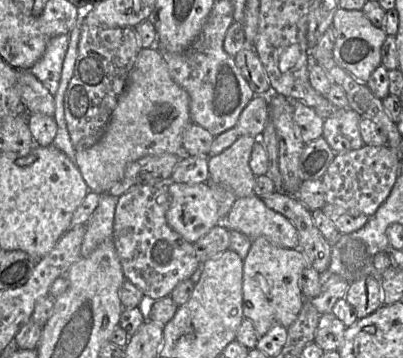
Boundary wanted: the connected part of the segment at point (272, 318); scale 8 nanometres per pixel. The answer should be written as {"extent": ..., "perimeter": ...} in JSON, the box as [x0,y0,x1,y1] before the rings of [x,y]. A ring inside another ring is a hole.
{"extent":[243,237,307,338],"perimeter":[[[264,237],[252,240],[243,265],[243,315],[253,323],[259,338],[275,325],[288,328],[296,320],[305,301],[299,277],[307,267],[306,257],[298,248],[282,248]]]}

